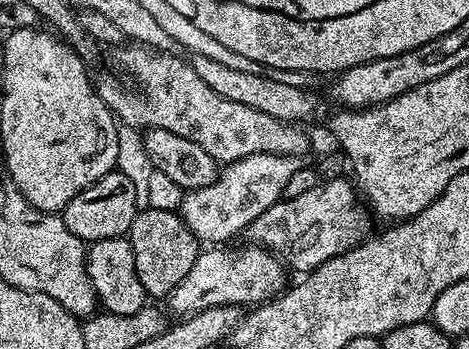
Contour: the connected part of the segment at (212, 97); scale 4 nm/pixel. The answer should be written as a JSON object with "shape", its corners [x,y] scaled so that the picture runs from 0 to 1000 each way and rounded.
{"shape":[[[284,120],[254,135],[249,149],[254,201],[271,206],[294,238],[294,264],[252,229],[235,229],[213,272],[262,358],[296,372],[362,372],[386,395],[418,407],[475,473],[529,453],[529,441],[655,444],[652,390],[635,370],[642,364],[633,352],[606,355],[571,327],[537,315],[537,304],[520,304],[520,292],[486,292],[469,281],[469,269],[418,212],[403,169],[388,163],[386,172],[386,158]]]}

